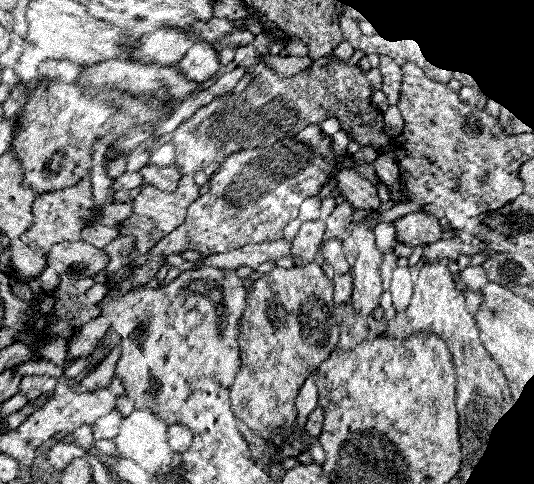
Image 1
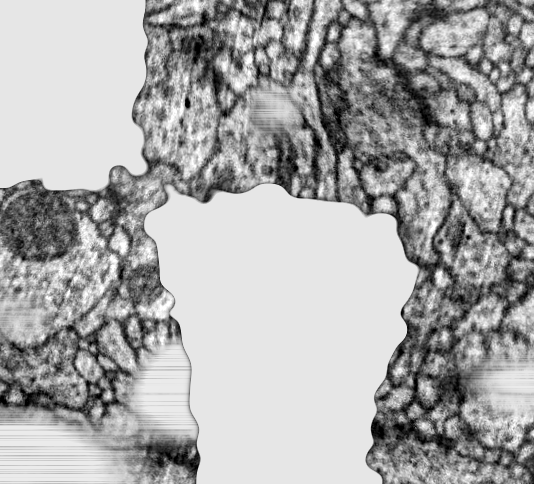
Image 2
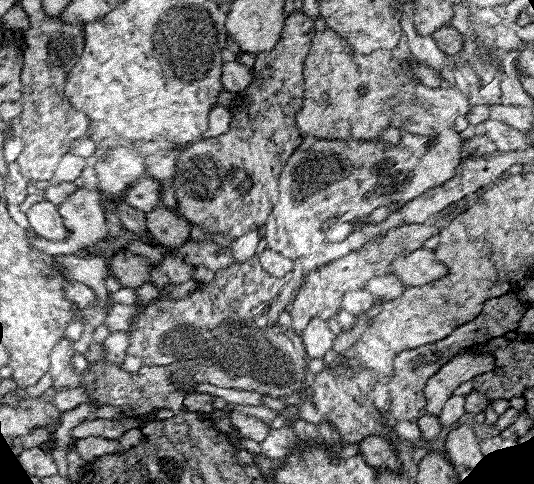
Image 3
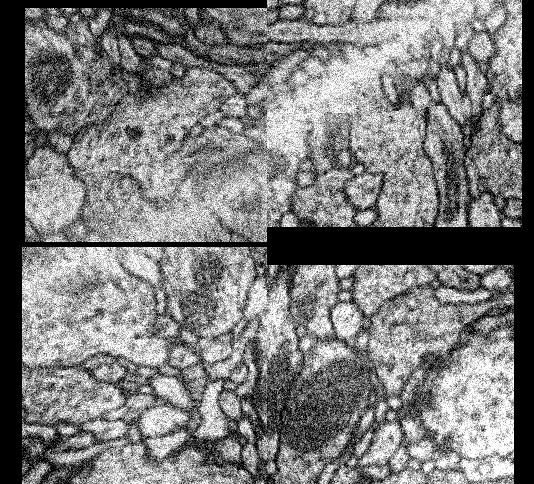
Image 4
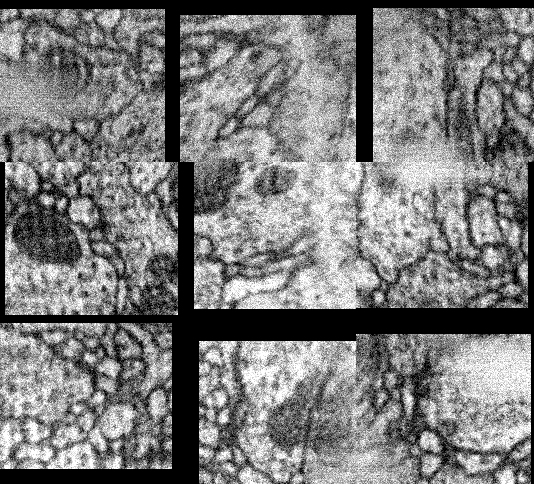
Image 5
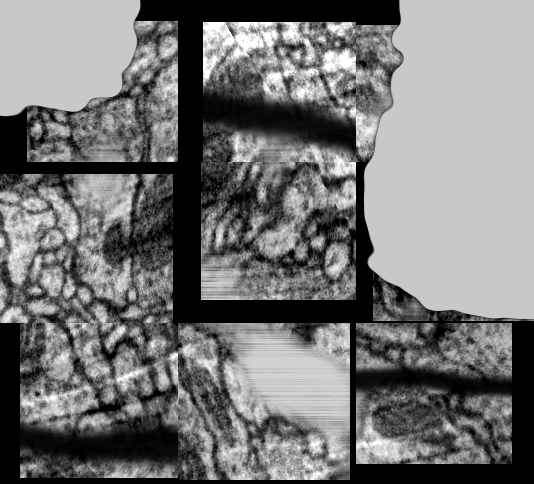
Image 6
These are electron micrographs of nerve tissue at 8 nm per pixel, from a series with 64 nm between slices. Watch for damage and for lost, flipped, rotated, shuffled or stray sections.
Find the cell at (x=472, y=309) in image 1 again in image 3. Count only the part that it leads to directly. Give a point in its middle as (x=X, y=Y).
(x=8, y=112)

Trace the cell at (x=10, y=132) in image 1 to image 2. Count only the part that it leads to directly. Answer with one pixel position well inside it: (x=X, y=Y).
(x=509, y=213)

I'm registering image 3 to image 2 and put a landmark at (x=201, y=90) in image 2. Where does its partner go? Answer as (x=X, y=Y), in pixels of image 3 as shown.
(x=373, y=103)

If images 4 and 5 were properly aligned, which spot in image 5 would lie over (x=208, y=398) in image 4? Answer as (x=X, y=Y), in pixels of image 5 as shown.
(x=155, y=391)

